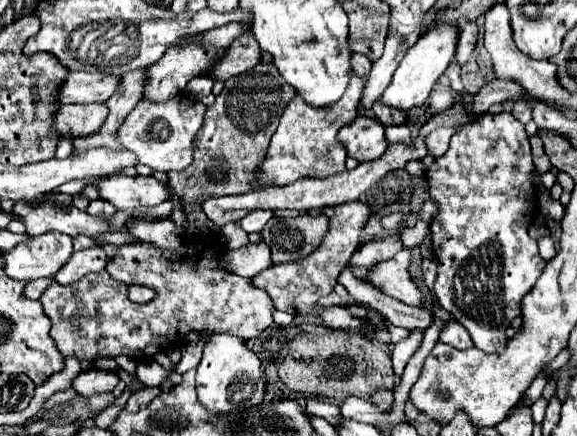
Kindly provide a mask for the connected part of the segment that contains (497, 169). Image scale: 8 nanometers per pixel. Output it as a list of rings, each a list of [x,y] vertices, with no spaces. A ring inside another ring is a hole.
[[[485,111],[471,123],[457,127],[447,153],[433,161],[425,177],[429,195],[439,205],[439,213],[429,225],[433,235],[433,255],[439,259],[433,289],[435,297],[439,305],[469,331],[477,349],[485,353],[503,353],[509,343],[505,331],[511,327],[511,321],[521,315],[523,295],[533,289],[547,265],[539,255],[537,241],[529,237],[529,225],[537,217],[537,169],[533,165],[525,127],[507,111]]]

